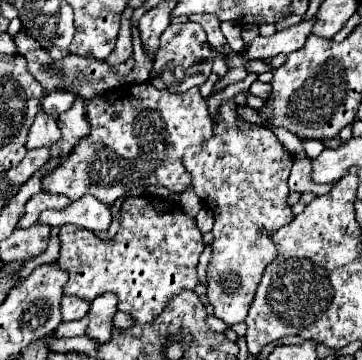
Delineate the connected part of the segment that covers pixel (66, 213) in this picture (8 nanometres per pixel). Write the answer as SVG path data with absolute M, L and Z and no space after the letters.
M82 196L80 200L68 204L62 210L46 210L44 214L40 214L36 224L48 224L50 228L72 224L98 234L108 230L110 222L112 216L108 204L96 200L94 196Z

